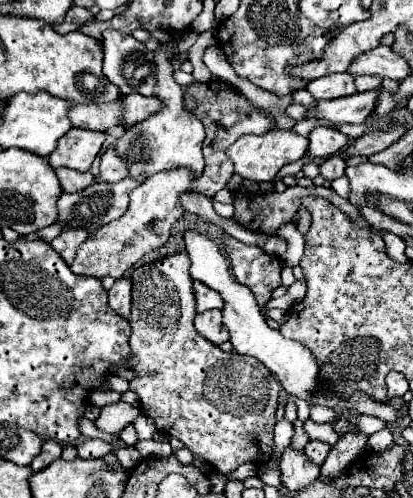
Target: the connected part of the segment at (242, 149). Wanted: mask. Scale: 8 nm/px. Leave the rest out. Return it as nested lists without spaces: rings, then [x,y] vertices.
[[[274,128],[262,136],[242,136],[226,152],[228,152],[230,160],[234,162],[236,174],[240,174],[242,178],[254,180],[254,182],[270,182],[276,178],[278,170],[284,164],[302,158],[306,154],[306,150],[308,150],[308,138],[296,134],[294,130]]]

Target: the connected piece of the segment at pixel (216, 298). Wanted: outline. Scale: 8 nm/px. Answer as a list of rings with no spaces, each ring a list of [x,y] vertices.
[[[194,281],[194,294],[198,312],[212,310],[212,308],[222,308],[222,304],[224,304],[220,294],[212,294],[212,290],[200,281]]]

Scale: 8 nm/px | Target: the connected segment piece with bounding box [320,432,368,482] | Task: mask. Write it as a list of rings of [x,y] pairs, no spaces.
[[[344,434],[340,436],[338,444],[330,450],[326,462],[320,468],[320,476],[322,480],[330,482],[334,480],[334,476],[338,476],[338,472],[346,472],[346,468],[350,468],[350,464],[360,456],[360,452],[366,446],[368,436],[360,434]]]

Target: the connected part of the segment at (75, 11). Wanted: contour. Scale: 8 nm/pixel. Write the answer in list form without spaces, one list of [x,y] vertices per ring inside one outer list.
[[[72,6],[72,8],[68,10],[64,22],[62,22],[62,24],[52,24],[52,26],[56,28],[56,32],[60,32],[60,34],[68,34],[70,30],[78,30],[78,26],[84,24],[84,22],[88,22],[90,18],[94,18],[90,10],[80,8],[80,6]]]

